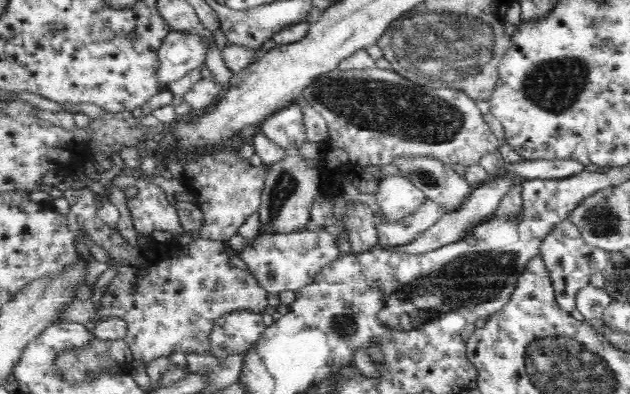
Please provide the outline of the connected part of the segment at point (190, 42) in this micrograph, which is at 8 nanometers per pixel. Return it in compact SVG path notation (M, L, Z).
M171 31L157 51L155 78L163 88L205 64L208 46L197 35Z

